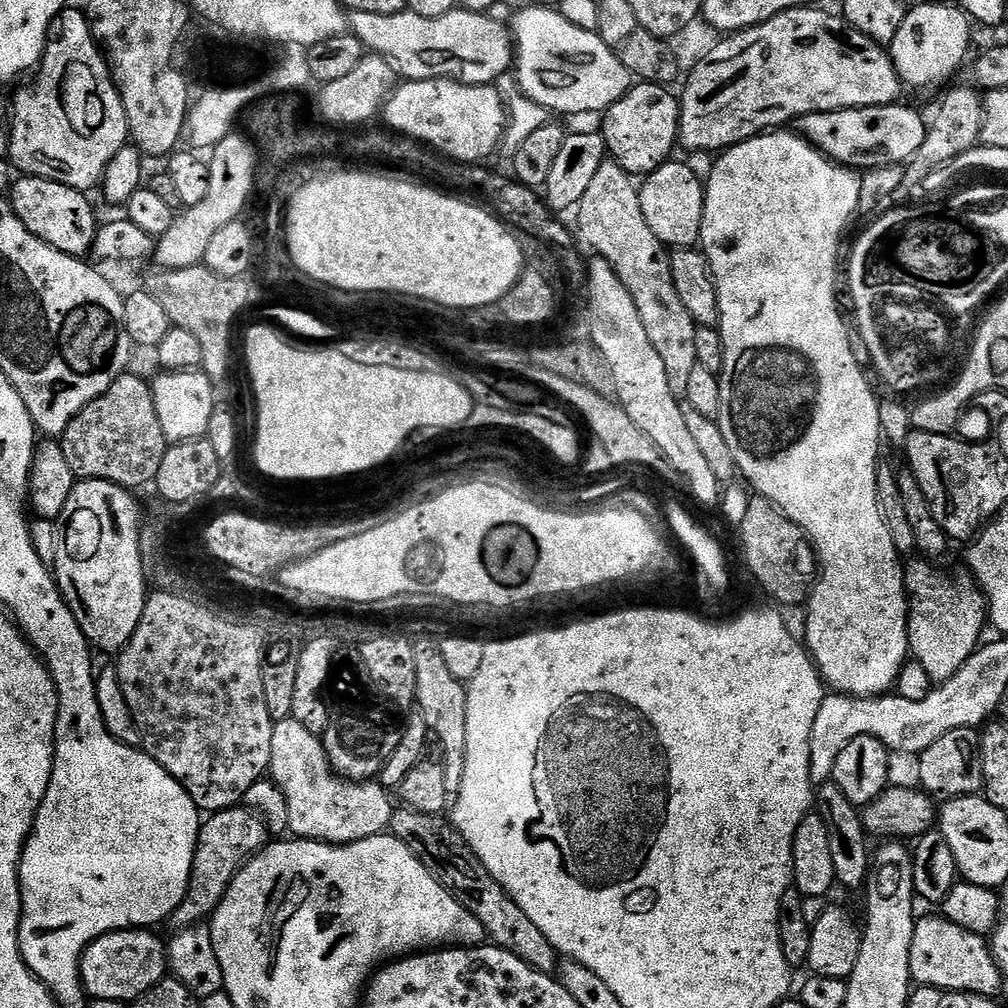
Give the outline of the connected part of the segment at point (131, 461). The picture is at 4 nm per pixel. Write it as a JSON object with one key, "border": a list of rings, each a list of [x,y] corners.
{"border":[[[132,375],[119,376],[110,390],[83,408],[59,437],[62,454],[66,454],[70,470],[80,480],[105,480],[129,490],[155,481],[169,442],[162,434],[158,410],[154,410],[151,383]]]}

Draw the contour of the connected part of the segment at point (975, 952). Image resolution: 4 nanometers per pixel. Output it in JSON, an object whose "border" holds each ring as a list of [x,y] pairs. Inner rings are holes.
{"border":[[[940,914],[924,917],[921,915],[919,919],[917,919],[916,925],[914,926],[914,942],[910,942],[910,974],[912,975],[913,981],[920,986],[943,988],[945,992],[973,992],[979,996],[995,997],[997,995],[996,991],[999,990],[1000,983],[1002,983],[1000,968],[996,965],[996,959],[992,957],[989,941],[985,939],[985,937],[974,934],[970,930],[962,930],[962,926],[954,926],[954,922],[944,919],[943,915]]]}

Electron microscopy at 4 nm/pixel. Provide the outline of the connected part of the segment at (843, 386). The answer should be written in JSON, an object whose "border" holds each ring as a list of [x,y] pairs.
{"border":[[[772,130],[767,134],[761,134],[749,140],[743,140],[742,143],[736,144],[732,148],[723,149],[718,156],[720,161],[713,166],[712,173],[706,176],[702,234],[700,235],[699,247],[708,258],[708,269],[712,272],[712,280],[716,283],[716,289],[718,290],[718,310],[720,311],[720,327],[718,331],[722,338],[722,346],[724,347],[724,368],[719,374],[720,389],[722,390],[722,410],[720,411],[718,423],[723,436],[726,437],[726,446],[730,446],[730,451],[734,454],[737,473],[739,473],[741,477],[745,476],[743,479],[747,481],[751,491],[755,493],[755,495],[764,496],[775,508],[780,509],[781,512],[785,512],[786,515],[801,528],[818,557],[818,579],[815,581],[812,595],[808,597],[806,605],[808,625],[804,628],[805,637],[803,636],[803,639],[806,641],[806,647],[825,685],[827,685],[829,689],[835,690],[837,693],[845,696],[883,696],[893,691],[898,674],[910,656],[908,651],[908,594],[904,590],[904,568],[902,567],[902,563],[900,564],[902,556],[901,553],[897,552],[894,546],[894,538],[890,538],[890,530],[886,530],[886,522],[884,521],[884,515],[880,513],[880,499],[878,498],[878,490],[876,489],[876,465],[881,459],[880,444],[882,445],[882,433],[879,422],[881,401],[872,393],[872,388],[868,385],[867,378],[864,377],[864,372],[866,372],[865,365],[860,364],[858,360],[854,358],[853,351],[850,350],[850,338],[848,337],[850,328],[848,324],[844,325],[844,320],[840,317],[840,308],[836,305],[836,263],[840,260],[840,239],[843,238],[844,227],[851,222],[852,215],[855,214],[856,208],[859,209],[861,207],[860,182],[862,176],[859,171],[835,164],[834,161],[823,156],[823,154],[821,154],[810,141],[804,139],[803,136],[797,134],[795,131],[792,131],[793,133],[788,131],[792,130]]]}

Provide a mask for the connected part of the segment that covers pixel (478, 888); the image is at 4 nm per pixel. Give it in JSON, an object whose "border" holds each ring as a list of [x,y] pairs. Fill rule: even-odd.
{"border":[[[400,806],[393,811],[392,823],[390,825],[391,835],[398,837],[408,849],[430,870],[430,874],[436,877],[447,892],[454,897],[470,914],[482,922],[487,939],[495,947],[506,950],[522,962],[526,962],[534,970],[539,972],[555,973],[558,968],[558,953],[556,947],[530,922],[526,910],[510,898],[510,894],[498,883],[482,866],[482,862],[472,853],[472,848],[464,841],[462,834],[458,831],[451,819],[443,815],[422,814],[415,812],[413,808]]]}

